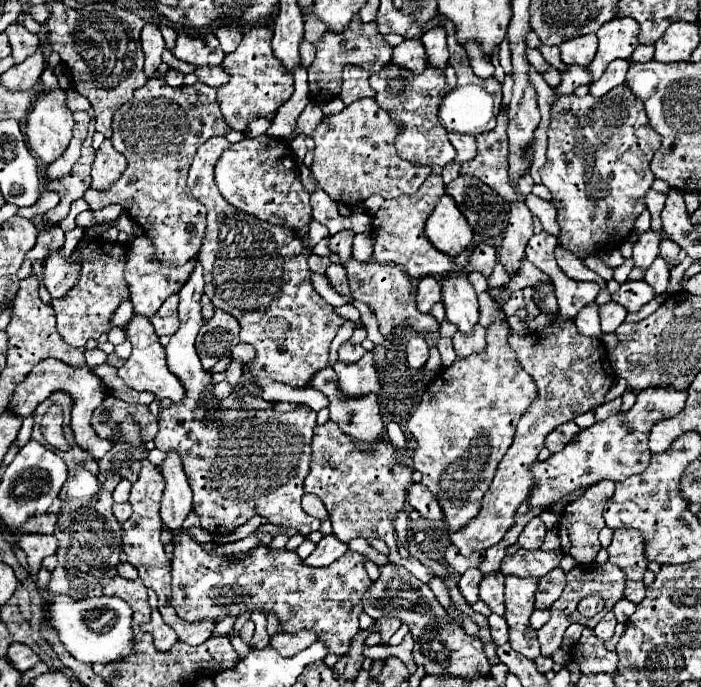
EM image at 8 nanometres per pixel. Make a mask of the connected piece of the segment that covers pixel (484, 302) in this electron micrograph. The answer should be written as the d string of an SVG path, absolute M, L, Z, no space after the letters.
M487 290L481 292L477 298L479 298L479 324L483 328L487 328L495 320L495 316L503 316L503 312L499 312L495 308L495 304L493 304L493 300L491 300L491 296L489 296Z

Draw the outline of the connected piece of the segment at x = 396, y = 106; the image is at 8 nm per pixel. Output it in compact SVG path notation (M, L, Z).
M389 64L379 74L371 74L371 88L377 92L377 104L391 114L401 124L401 134L397 136L397 156L413 166L445 166L455 158L455 148L447 140L447 130L439 124L437 112L441 104L439 92L445 88L445 74L437 68L427 68L425 74L413 76L405 68L393 68Z

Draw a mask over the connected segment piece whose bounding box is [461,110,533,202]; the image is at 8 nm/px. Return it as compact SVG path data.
M501 110L495 130L477 136L477 156L475 160L461 164L461 174L469 174L483 180L499 196L511 202L515 200L515 196L525 198L527 194L531 194L533 180L527 174L519 182L519 188L511 188L507 180L507 132L505 130L507 130L507 110Z

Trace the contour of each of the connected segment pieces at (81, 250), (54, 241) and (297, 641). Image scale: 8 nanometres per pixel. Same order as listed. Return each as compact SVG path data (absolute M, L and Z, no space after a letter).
M91 238L77 244L73 258L81 262L77 284L71 288L71 292L67 292L67 296L53 300L51 304L57 316L57 330L61 338L69 346L85 346L87 340L97 340L103 332L111 330L111 314L123 300L129 300L127 282L123 278L127 250L119 242Z
M41 228L35 248L27 252L27 260L43 264L53 252L63 248L63 242L65 242L65 234L61 228Z
M299 630L295 634L287 634L287 632L277 632L271 638L271 646L281 654L281 656L293 656L297 654L301 648L307 648L309 644L313 644L317 640L317 632L313 630Z

